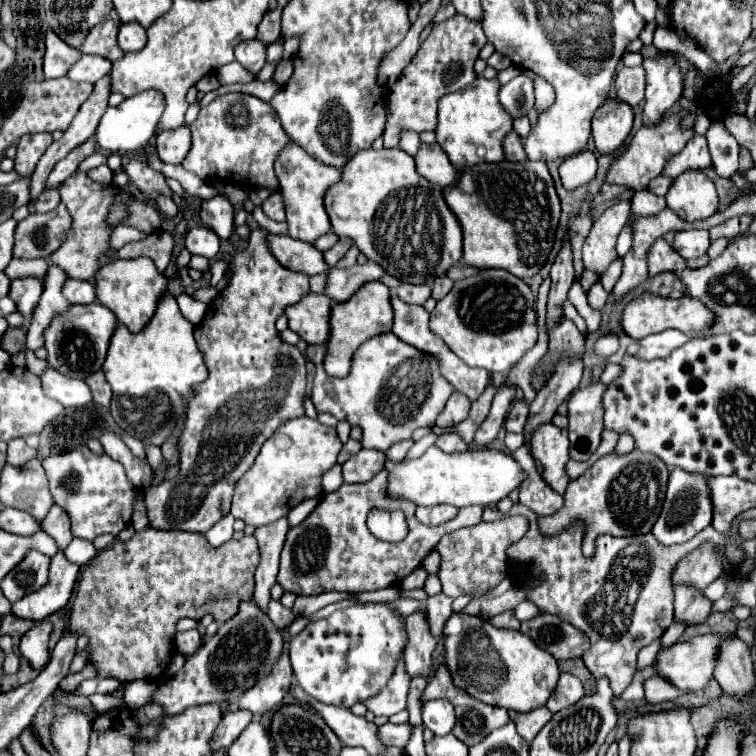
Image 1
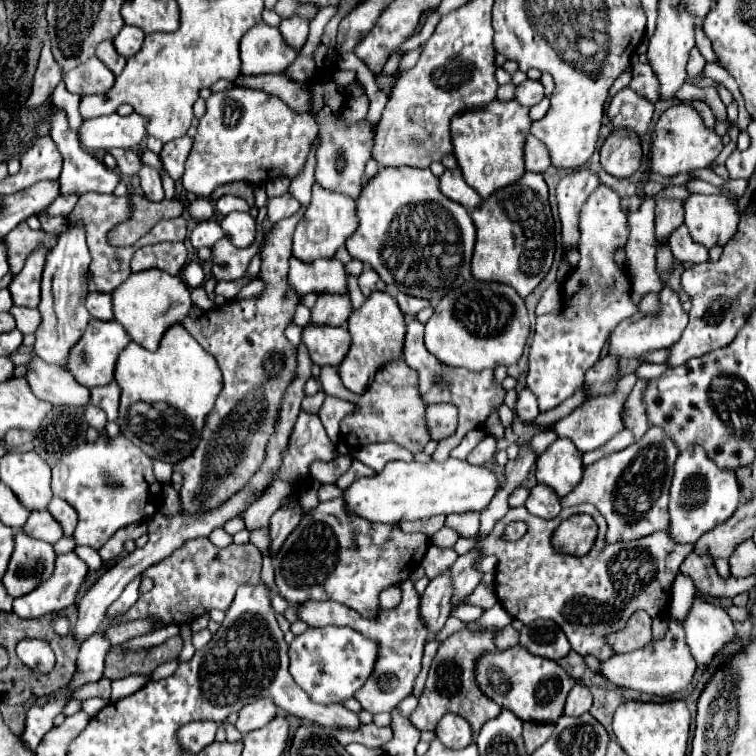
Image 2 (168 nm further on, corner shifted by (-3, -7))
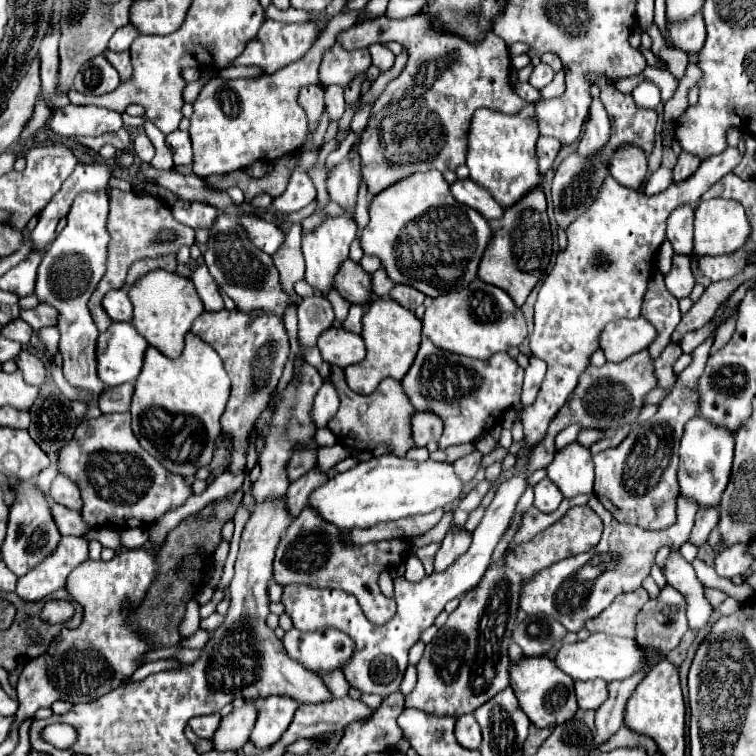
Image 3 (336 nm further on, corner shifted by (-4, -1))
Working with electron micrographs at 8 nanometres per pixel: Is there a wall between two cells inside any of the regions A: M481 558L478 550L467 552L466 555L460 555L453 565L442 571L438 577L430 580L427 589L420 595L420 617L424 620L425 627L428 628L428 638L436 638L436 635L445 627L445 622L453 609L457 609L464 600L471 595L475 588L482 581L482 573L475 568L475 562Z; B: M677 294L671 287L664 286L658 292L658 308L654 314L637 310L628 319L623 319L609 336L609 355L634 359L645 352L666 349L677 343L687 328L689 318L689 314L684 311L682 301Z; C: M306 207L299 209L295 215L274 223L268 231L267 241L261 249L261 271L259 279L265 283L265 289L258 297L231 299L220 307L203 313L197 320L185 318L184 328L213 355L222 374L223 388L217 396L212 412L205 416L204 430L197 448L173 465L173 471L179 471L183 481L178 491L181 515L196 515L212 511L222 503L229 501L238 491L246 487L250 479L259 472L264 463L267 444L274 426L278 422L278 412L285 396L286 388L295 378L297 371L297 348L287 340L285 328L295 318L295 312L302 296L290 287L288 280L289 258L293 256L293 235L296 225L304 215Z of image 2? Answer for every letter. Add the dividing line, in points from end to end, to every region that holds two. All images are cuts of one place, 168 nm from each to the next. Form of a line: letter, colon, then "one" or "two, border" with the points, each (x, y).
A: two, border (449, 569), (452, 588), (449, 606), (452, 609)
B: one
C: one

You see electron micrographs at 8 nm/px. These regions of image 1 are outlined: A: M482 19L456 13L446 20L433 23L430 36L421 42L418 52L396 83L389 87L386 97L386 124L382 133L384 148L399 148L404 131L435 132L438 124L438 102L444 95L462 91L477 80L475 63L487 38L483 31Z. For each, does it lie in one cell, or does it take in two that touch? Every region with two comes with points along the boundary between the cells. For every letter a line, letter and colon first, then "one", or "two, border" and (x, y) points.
A: one

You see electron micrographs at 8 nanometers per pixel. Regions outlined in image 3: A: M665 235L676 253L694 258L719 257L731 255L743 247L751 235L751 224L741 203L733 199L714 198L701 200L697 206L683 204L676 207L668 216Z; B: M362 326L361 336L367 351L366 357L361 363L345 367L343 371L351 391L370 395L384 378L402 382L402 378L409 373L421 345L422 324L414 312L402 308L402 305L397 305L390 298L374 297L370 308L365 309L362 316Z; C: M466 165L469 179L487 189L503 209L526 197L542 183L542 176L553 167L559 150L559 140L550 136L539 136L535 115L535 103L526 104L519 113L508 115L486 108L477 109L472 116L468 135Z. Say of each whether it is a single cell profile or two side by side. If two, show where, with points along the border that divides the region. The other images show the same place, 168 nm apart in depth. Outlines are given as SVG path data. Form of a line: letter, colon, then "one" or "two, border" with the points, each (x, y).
A: two, border (696, 206), (692, 224), (692, 255)
B: one
C: two, border (539, 136), (536, 139), (535, 155), (538, 171), (541, 176)

